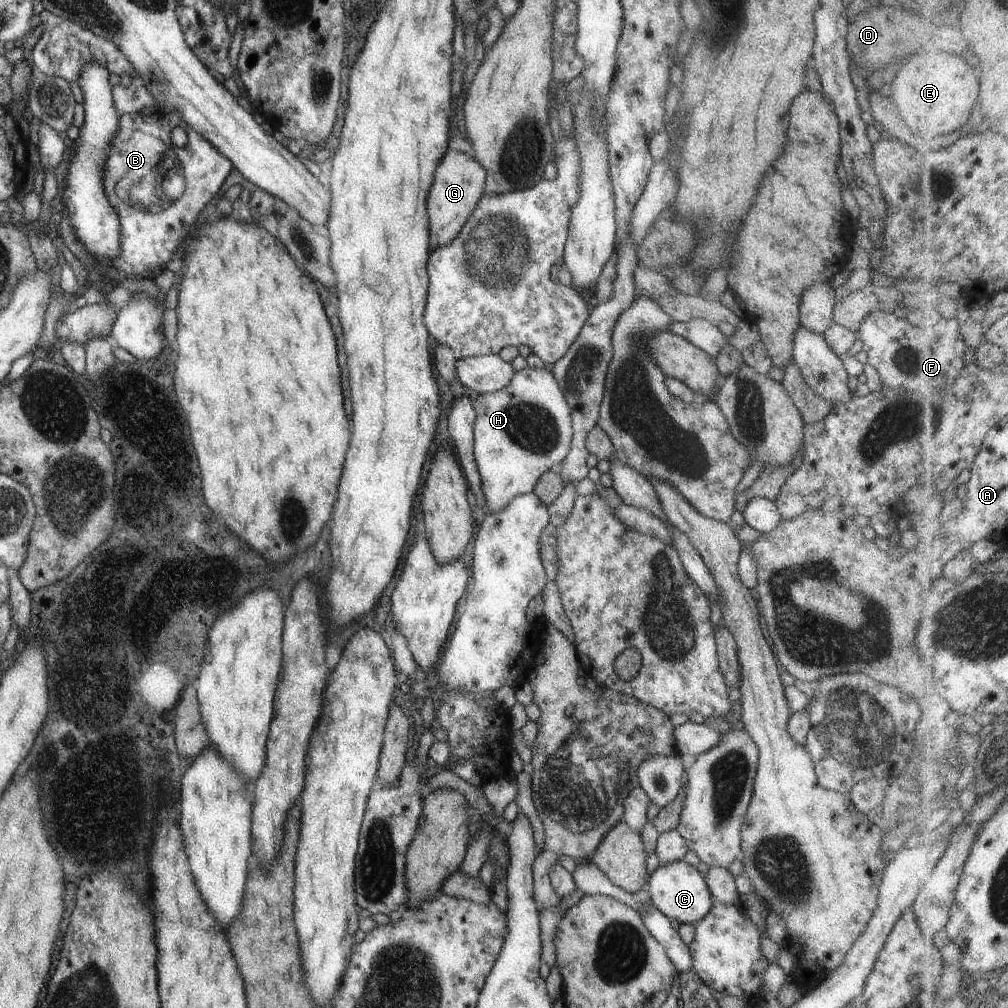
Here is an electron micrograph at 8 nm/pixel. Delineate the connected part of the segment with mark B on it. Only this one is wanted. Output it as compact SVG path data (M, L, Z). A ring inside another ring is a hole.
M155 110L150 116L144 116L141 112L119 116L114 139L102 165L104 193L120 222L120 252L117 258L110 261L109 266L118 271L131 272L131 276L137 278L152 280L157 271L165 269L165 262L169 262L175 252L181 252L189 226L195 223L200 209L217 194L231 168L231 162L218 153L208 140L199 136L175 111L160 113ZM176 126L182 128L187 136L187 143L181 147L175 147L169 140L169 133Z

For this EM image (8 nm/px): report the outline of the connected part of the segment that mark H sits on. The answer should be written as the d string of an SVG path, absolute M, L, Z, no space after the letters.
M528 366L515 371L512 379L498 391L473 395L472 400L476 412L472 430L473 456L480 476L482 507L484 514L488 515L499 512L513 497L531 493L540 474L557 467L565 458L573 434L570 419L572 410L551 371Z

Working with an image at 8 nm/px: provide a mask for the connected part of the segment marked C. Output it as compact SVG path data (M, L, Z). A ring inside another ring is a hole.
M683 859L659 865L649 875L647 886L651 904L669 920L677 920L679 924L696 924L713 904L713 898L701 874Z

